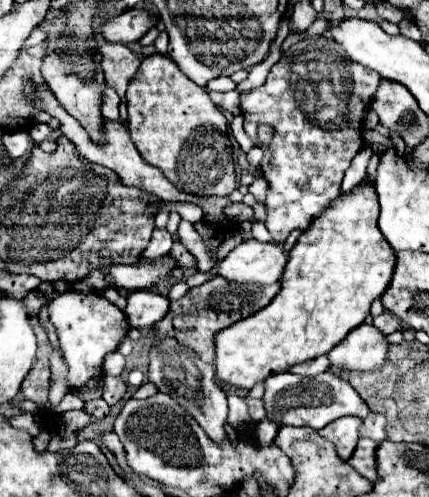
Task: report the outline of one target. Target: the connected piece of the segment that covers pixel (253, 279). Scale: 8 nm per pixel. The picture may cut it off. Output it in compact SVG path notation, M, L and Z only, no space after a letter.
M251 240L231 250L217 264L217 274L223 276L227 282L265 288L281 278L285 262L287 254L279 248L279 244L263 244Z

